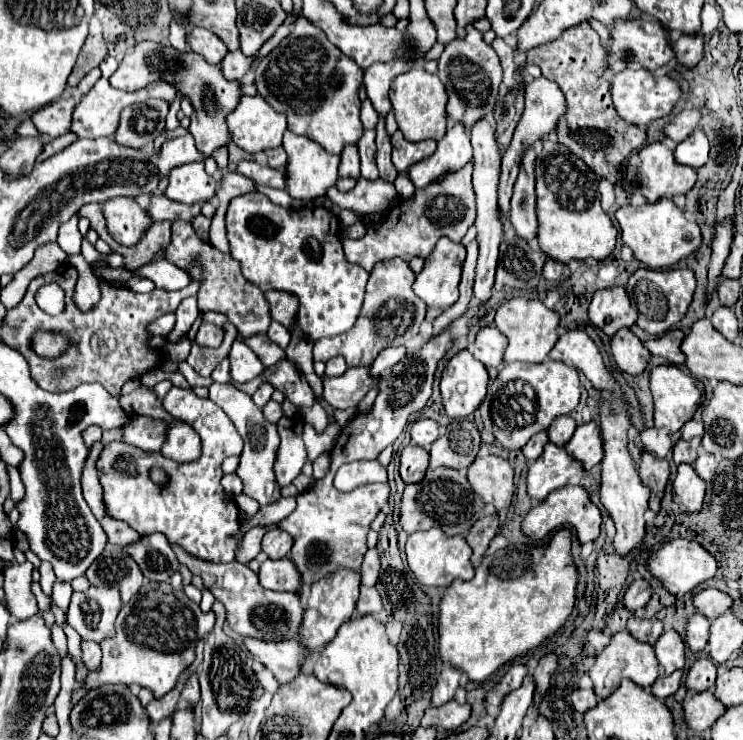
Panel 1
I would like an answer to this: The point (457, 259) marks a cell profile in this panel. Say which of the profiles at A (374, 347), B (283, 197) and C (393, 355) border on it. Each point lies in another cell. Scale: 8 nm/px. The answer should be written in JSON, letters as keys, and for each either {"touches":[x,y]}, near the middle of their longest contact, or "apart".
{"A":{"touches":[416,294]},"B":"apart","C":"apart"}

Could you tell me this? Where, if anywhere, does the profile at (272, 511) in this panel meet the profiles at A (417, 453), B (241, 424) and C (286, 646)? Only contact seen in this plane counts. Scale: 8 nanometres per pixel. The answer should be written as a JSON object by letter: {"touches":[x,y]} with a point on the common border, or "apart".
{"A":"apart","B":{"touches":[271,503]},"C":"apart"}

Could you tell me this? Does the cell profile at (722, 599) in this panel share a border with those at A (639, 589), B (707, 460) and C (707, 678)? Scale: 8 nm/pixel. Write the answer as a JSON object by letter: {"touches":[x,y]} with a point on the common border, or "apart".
{"A":"apart","B":"apart","C":"apart"}

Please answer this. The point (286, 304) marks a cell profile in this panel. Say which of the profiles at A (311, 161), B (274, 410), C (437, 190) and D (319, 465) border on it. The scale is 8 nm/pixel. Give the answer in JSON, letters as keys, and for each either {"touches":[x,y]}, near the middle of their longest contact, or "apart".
{"A":"apart","B":"apart","C":"apart","D":"apart"}

